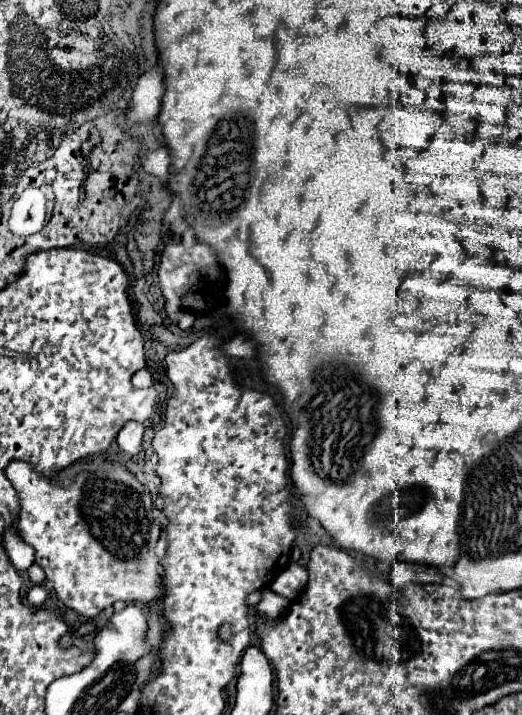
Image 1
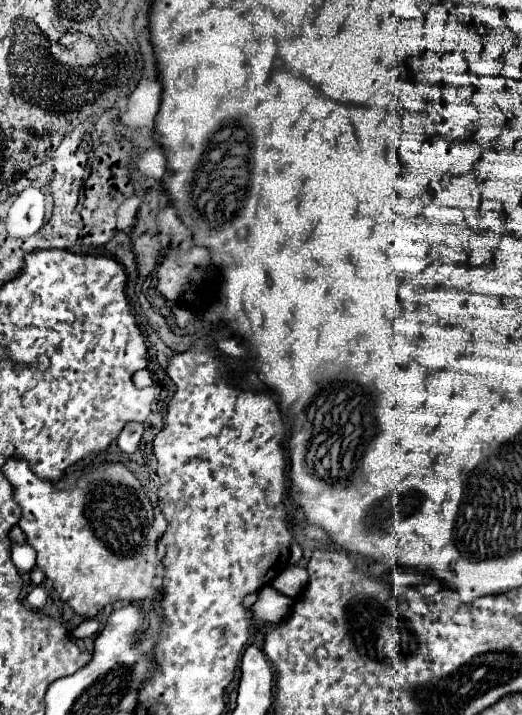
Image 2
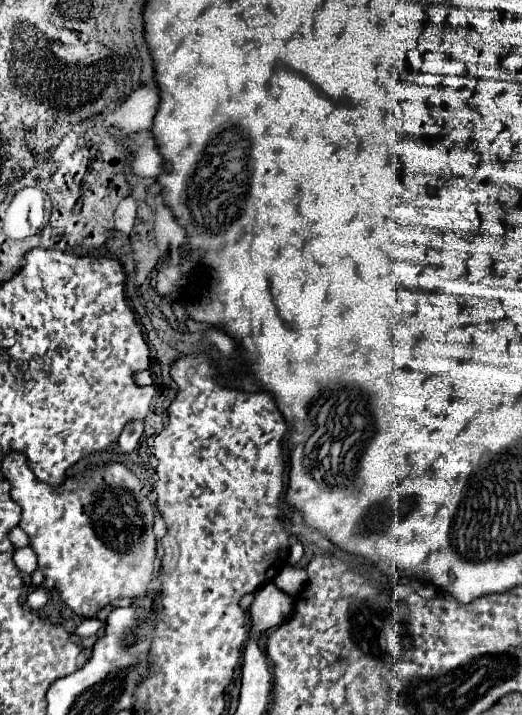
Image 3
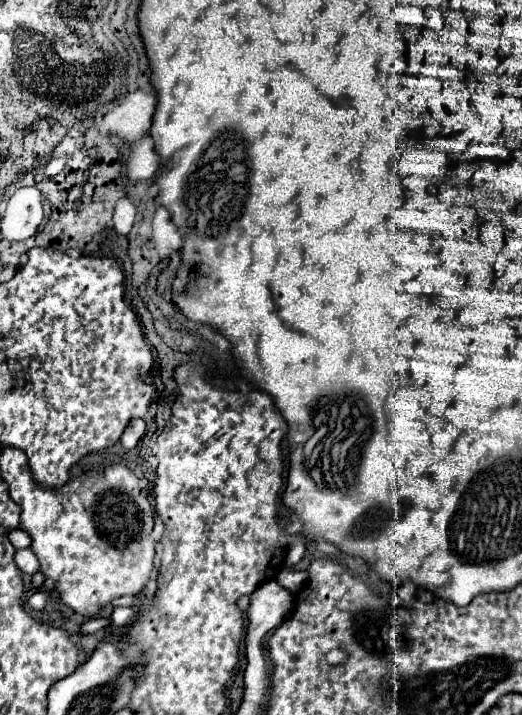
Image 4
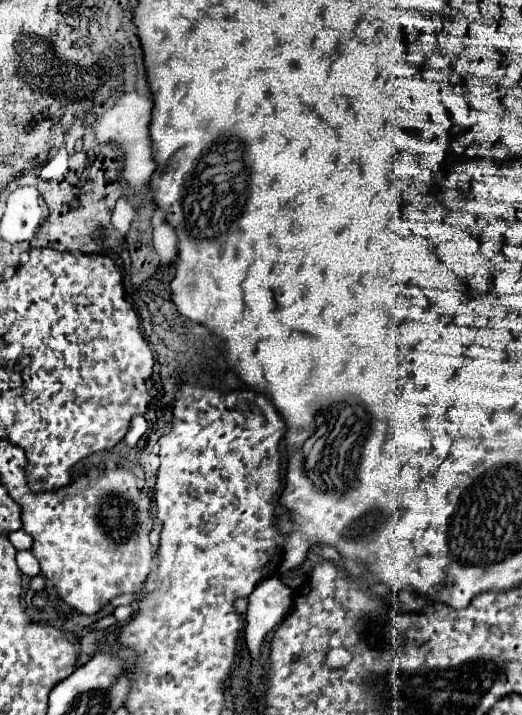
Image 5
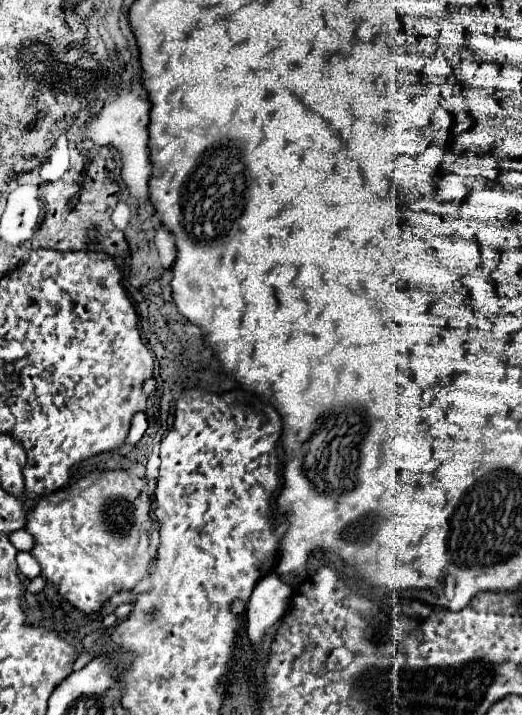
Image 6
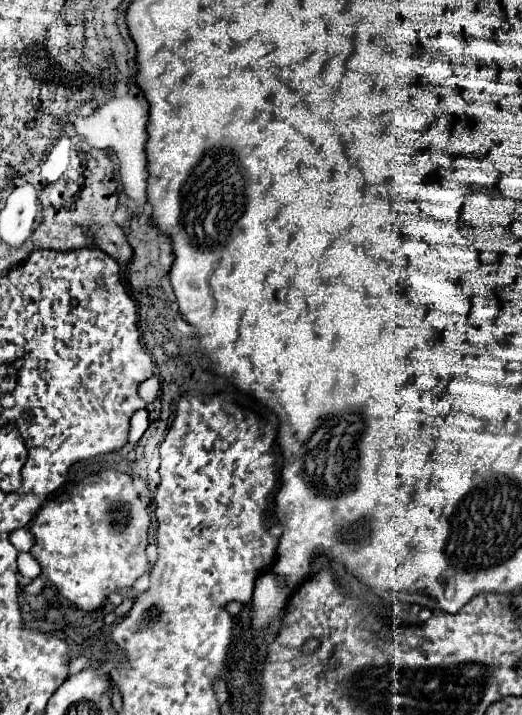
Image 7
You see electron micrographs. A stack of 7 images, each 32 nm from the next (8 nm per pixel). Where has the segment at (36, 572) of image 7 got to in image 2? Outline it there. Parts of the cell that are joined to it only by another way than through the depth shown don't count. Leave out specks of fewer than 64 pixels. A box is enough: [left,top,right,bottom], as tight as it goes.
[12,544,36,572]

